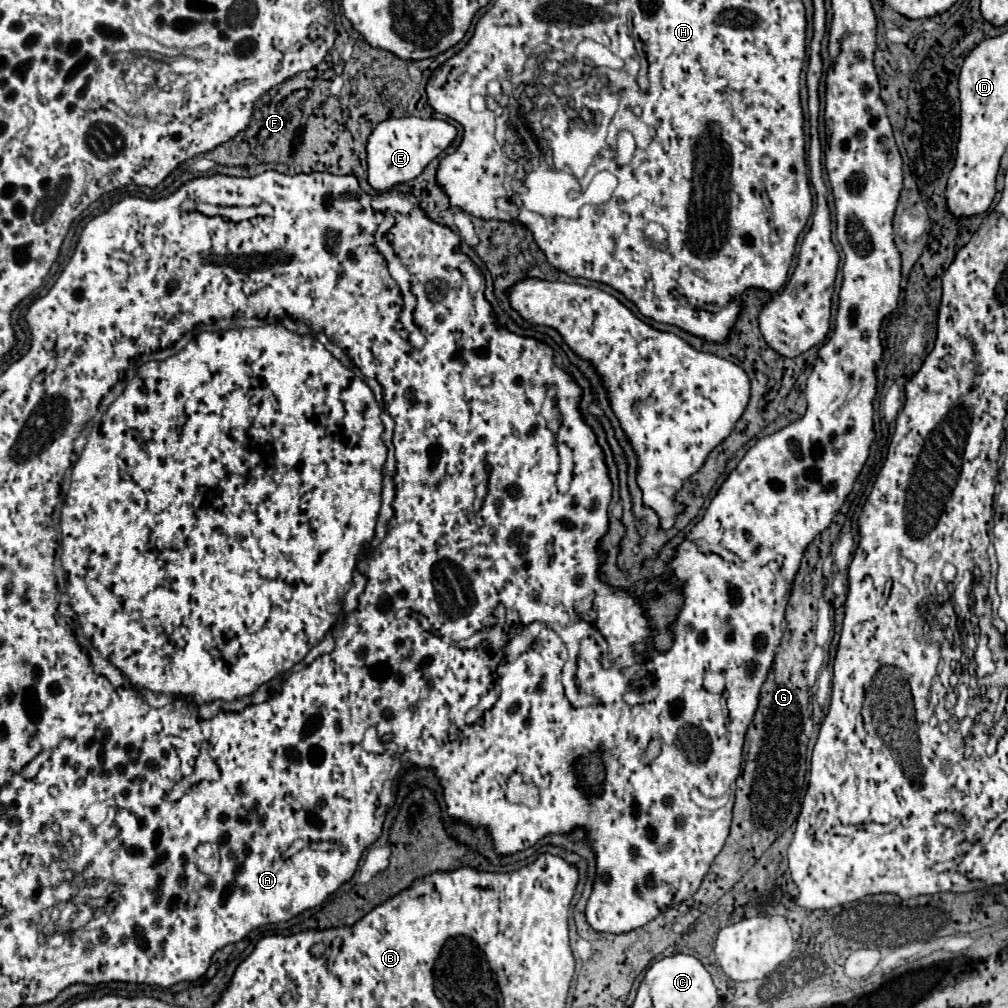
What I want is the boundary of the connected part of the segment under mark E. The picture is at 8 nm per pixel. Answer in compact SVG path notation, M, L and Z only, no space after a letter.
M390 118L374 128L368 138L368 182L376 190L388 190L394 184L414 180L434 158L438 158L456 140L456 128L435 118Z

